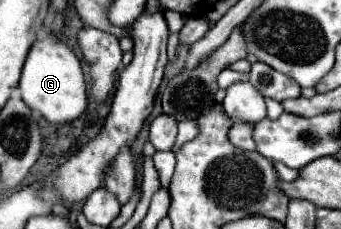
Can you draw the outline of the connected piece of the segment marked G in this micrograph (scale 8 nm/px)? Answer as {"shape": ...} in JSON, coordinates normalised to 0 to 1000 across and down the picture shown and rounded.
{"shape":[[[126,162],[85,214],[67,284],[56,397],[67,441],[114,485],[144,537],[202,537],[232,520],[255,476],[255,362],[232,258],[167,162]]]}

